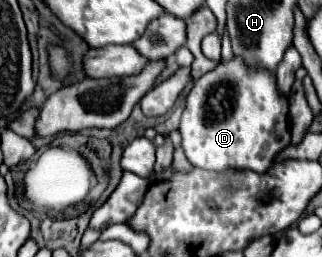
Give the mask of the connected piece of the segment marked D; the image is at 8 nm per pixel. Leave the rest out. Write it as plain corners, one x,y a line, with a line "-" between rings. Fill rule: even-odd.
232,58
228,64
218,64
212,72
204,74
186,98
186,108
180,122
182,134
182,148
188,160
202,170
224,172
226,168
244,168
264,174
270,166
274,156
290,144
290,130
288,130
288,100
276,92
276,76
266,74
264,70
248,70
240,58
-
216,92
230,92
226,102
212,104
210,98

